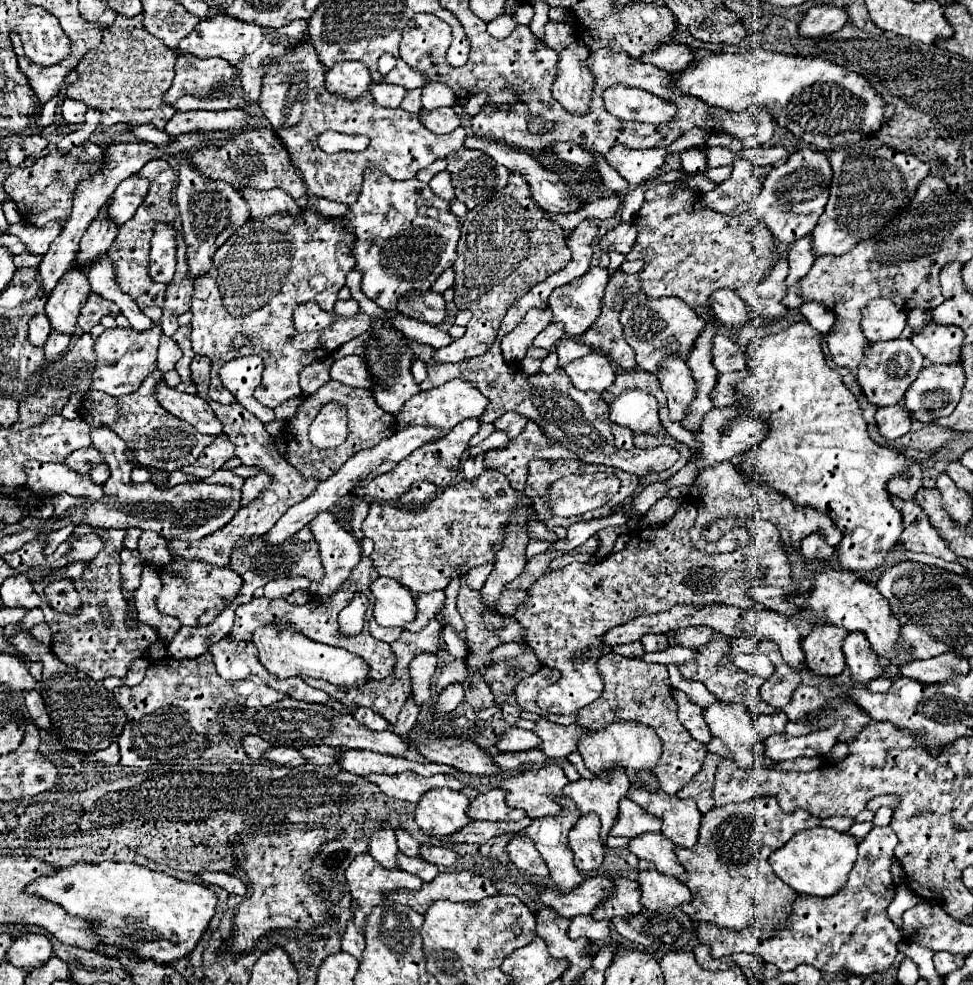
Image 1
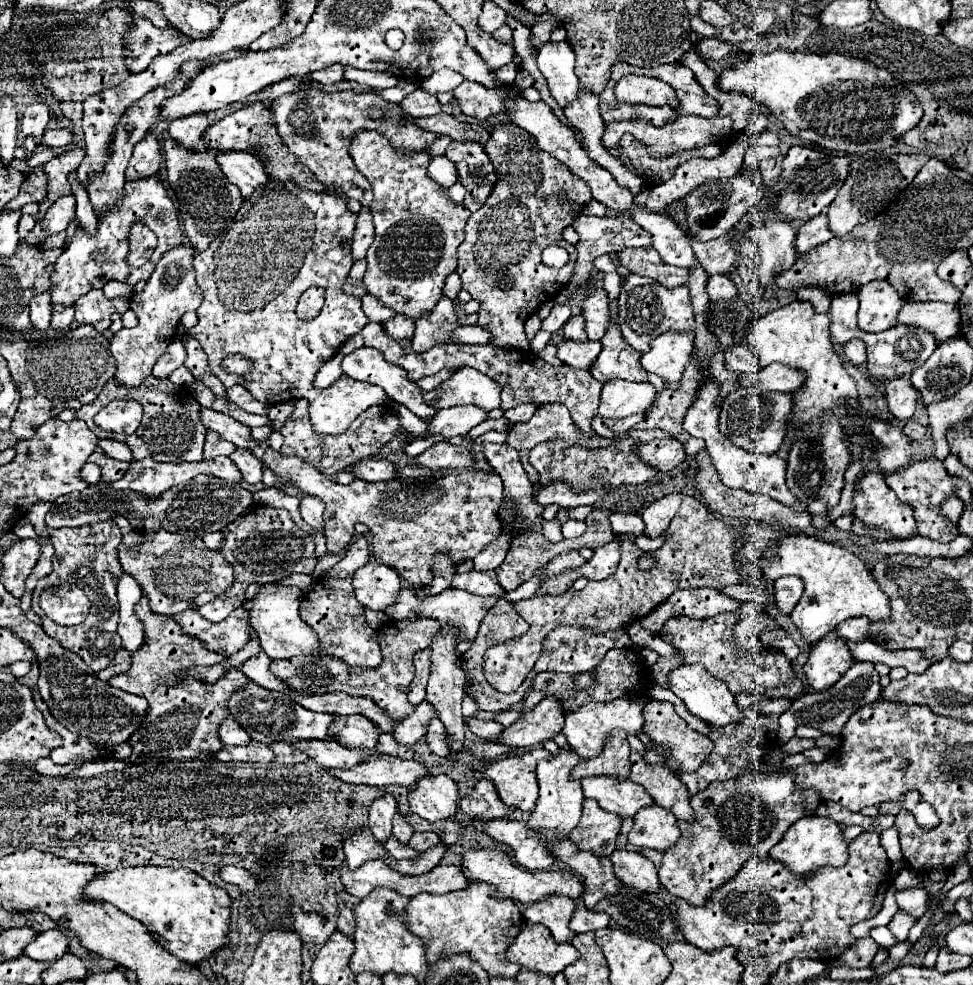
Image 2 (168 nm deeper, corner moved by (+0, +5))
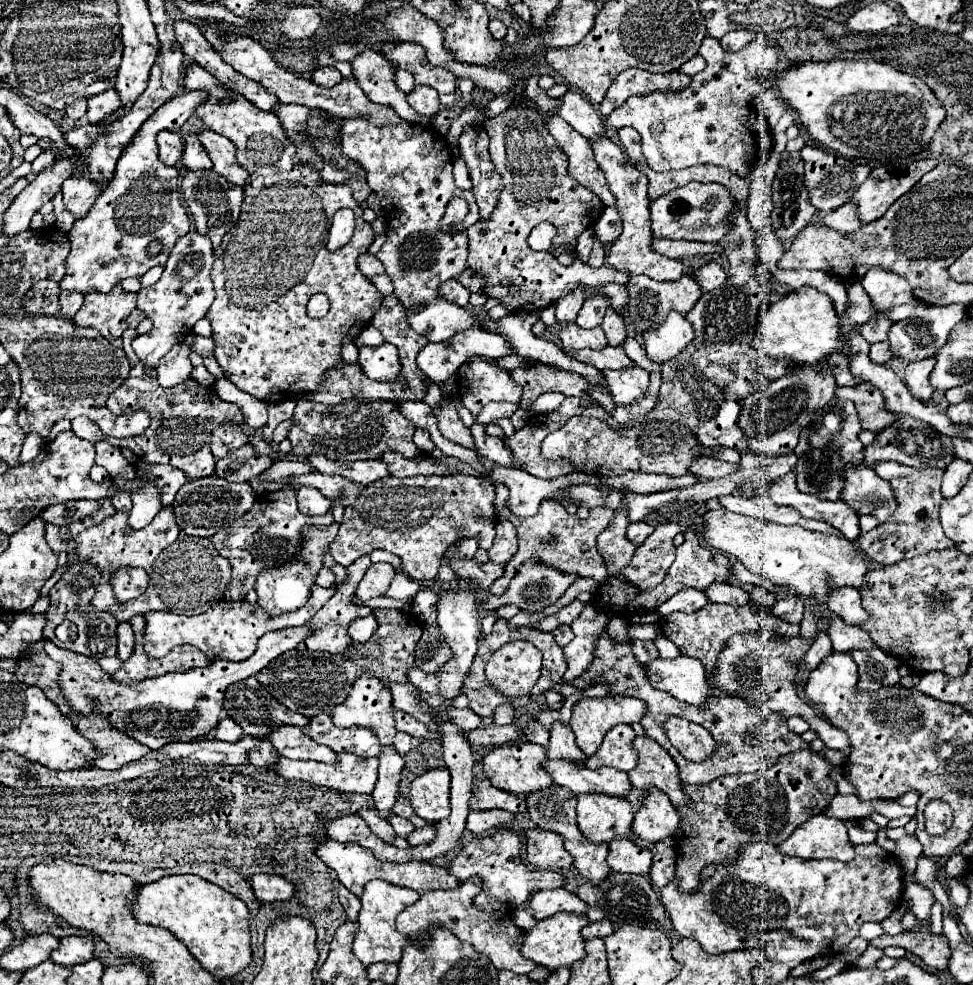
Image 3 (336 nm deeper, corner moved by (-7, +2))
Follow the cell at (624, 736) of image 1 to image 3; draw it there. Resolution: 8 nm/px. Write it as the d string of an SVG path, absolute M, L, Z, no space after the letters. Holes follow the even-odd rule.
M612 695L592 697L592 699L580 699L578 703L574 703L570 725L574 729L578 747L590 757L600 749L600 743L602 743L604 735L614 725L618 725L618 723L636 723L636 721L642 719L644 713L646 713L646 705L640 699L634 699L634 697L612 697Z

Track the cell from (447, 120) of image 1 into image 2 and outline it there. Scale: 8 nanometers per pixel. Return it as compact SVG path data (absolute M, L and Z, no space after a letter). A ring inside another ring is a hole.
M417 88L413 94L409 94L401 102L401 106L413 118L427 118L427 116L435 116L435 114L441 114L443 112L443 106L437 100L437 96L431 96L427 92L423 92L421 88Z

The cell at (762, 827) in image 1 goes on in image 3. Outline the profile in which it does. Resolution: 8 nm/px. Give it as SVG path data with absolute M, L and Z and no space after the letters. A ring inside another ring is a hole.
M802 749L784 755L770 769L748 775L726 775L712 783L692 787L682 785L688 795L688 807L680 811L680 827L674 835L678 855L676 877L682 891L696 891L700 873L710 863L728 863L740 847L752 841L770 841L780 845L790 833L814 815L824 813L832 797L838 793L830 779L832 765L816 751Z

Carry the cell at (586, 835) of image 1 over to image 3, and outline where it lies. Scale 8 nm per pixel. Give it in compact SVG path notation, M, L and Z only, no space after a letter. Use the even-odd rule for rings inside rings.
M578 795L576 813L578 813L580 831L592 843L608 843L614 837L628 835L630 823L634 817L628 799L620 799L620 797L612 797L612 795Z

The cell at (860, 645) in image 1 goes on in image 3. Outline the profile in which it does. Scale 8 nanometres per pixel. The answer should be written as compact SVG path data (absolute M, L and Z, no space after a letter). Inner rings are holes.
M834 587L828 591L828 609L848 625L862 625L868 621L868 613L862 609L860 601L860 593L854 587Z

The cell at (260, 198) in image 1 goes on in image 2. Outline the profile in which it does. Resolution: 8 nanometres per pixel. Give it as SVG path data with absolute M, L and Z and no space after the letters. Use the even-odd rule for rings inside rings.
M249 152L217 154L217 162L221 164L227 180L241 190L243 198L253 196L253 192L259 186L267 184L267 174L265 174L261 162L257 158L253 158L253 154L249 154Z

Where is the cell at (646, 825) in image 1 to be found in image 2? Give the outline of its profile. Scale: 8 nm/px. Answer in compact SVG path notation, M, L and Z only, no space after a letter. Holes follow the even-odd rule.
M591 776L581 780L583 794L599 802L599 806L607 812L613 812L621 818L633 818L641 808L653 804L653 798L631 780L619 782L609 776Z

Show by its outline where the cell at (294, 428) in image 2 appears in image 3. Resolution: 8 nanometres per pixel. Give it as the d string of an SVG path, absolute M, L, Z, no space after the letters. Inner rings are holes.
M296 401L292 429L288 439L292 441L294 455L310 455L322 453L334 461L358 461L358 459L380 459L384 451L400 451L408 459L418 459L420 451L412 443L414 425L398 411L398 405L392 401L374 401L364 403L360 411L352 415L334 415L322 413L320 403L312 401Z

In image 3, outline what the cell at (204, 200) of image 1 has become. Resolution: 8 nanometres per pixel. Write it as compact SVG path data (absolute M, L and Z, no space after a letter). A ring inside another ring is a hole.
M214 169L210 171L188 171L182 179L182 195L186 199L188 211L194 217L194 227L200 235L206 235L212 241L212 247L218 247L226 231L236 223L240 215L240 205L244 199L242 187L236 187L216 175Z

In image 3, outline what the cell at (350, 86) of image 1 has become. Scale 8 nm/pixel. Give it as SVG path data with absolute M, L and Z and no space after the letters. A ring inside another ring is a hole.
M318 67L312 71L312 83L322 85L322 87L334 87L342 81L342 75L336 67Z

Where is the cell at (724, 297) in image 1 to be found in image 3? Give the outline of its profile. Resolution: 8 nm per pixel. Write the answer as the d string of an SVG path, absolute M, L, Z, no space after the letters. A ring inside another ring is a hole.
M710 261L710 263L704 263L696 269L696 281L702 291L712 291L712 289L726 283L726 273L724 273L722 265Z

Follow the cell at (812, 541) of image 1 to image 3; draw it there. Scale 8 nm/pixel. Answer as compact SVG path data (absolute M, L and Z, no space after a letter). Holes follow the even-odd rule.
M832 399L828 407L822 407L816 411L812 423L802 431L800 443L796 445L796 453L800 455L800 461L796 463L796 477L798 477L798 489L804 493L812 493L820 499L838 501L838 495L844 487L844 465L860 465L864 457L864 445L858 439L860 433L860 419L858 411L852 401L844 399Z

